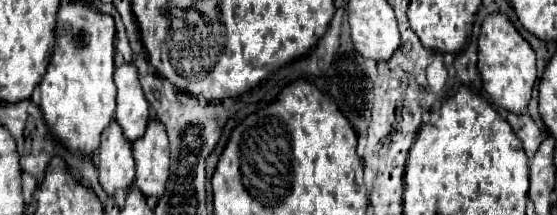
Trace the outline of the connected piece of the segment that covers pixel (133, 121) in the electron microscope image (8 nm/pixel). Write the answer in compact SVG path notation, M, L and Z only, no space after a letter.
M120 63L114 71L114 83L118 89L116 97L116 121L120 123L128 141L136 141L144 135L150 121L148 101L142 93L138 71L132 63Z

